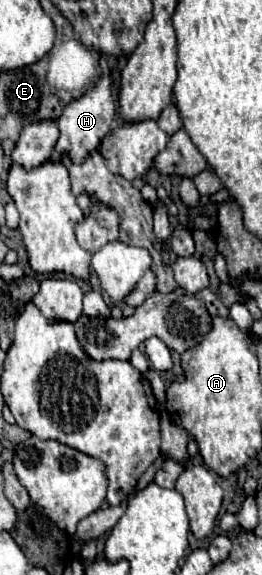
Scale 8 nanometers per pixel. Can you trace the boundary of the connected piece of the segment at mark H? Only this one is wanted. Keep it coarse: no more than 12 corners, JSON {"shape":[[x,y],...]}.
{"shape":[[113,76],[65,106],[55,150],[83,162],[109,132]]}

